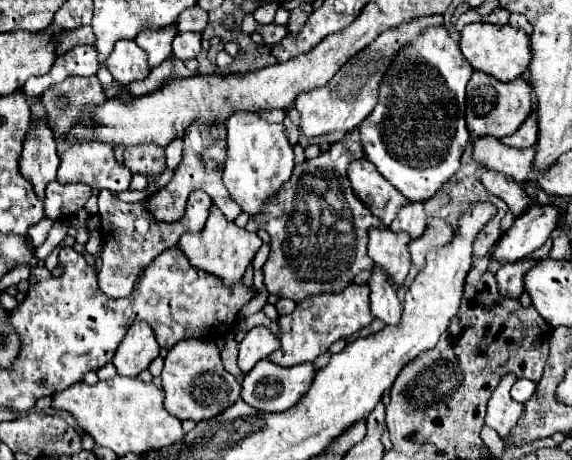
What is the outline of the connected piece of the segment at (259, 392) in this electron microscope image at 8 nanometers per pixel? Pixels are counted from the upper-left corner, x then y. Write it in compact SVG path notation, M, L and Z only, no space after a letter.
M262 360L248 374L244 374L244 378L242 378L242 400L260 412L272 412L272 414L274 412L286 412L310 390L314 376L316 376L314 362L296 364L294 368L282 368L278 364L272 364L270 360Z

